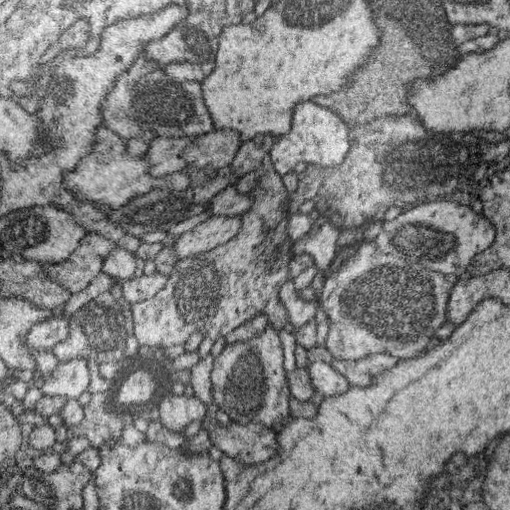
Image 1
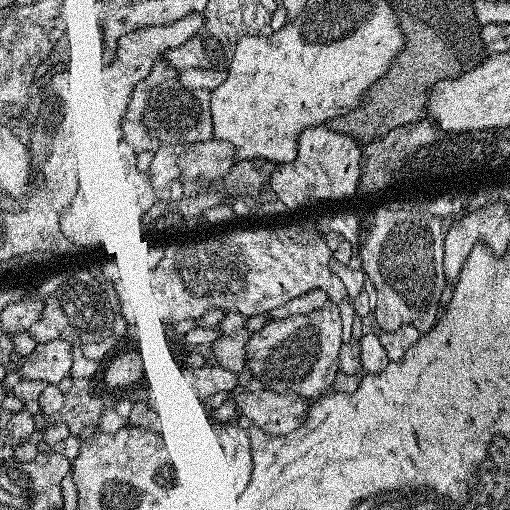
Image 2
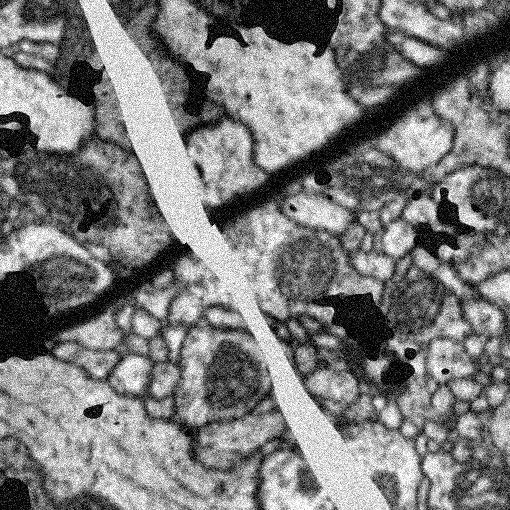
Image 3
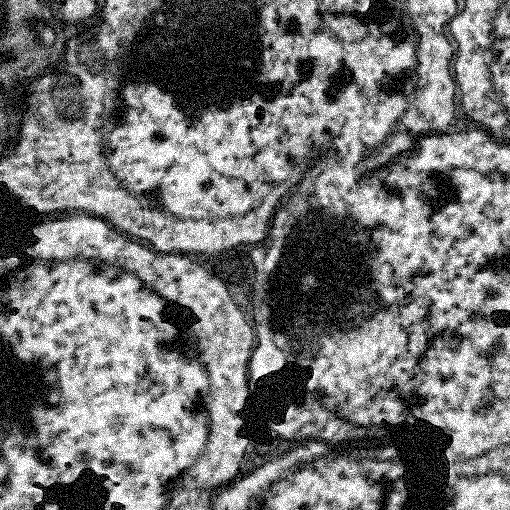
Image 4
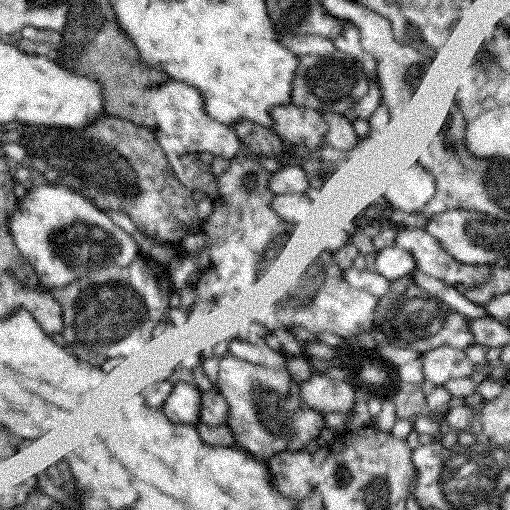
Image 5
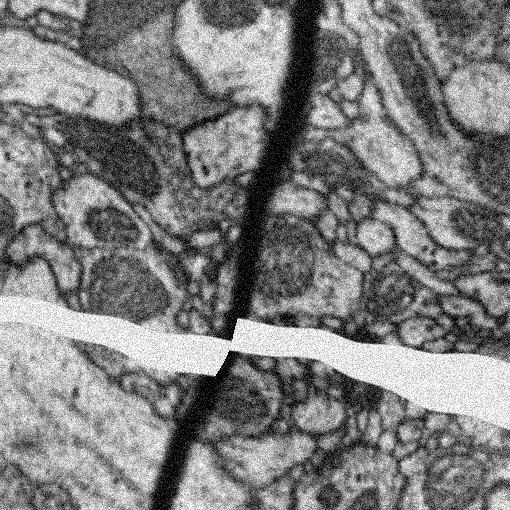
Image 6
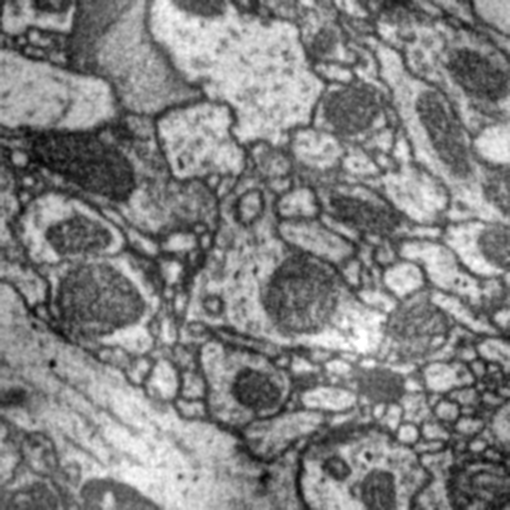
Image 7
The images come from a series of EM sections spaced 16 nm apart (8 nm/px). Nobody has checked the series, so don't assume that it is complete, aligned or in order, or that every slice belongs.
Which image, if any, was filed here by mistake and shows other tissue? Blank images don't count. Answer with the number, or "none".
4

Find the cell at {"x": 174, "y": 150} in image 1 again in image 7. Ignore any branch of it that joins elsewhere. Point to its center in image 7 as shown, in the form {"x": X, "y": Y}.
{"x": 359, "y": 164}

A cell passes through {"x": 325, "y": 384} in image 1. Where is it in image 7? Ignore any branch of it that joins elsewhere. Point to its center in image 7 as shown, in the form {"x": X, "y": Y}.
{"x": 164, "y": 386}

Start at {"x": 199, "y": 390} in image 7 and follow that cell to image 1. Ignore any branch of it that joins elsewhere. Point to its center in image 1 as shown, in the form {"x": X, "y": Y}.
{"x": 299, "y": 387}

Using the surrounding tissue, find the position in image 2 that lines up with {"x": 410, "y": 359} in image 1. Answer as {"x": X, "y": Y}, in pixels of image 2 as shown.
{"x": 427, "y": 333}

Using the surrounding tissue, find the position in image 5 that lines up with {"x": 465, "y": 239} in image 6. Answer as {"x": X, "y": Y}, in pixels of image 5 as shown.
{"x": 484, "y": 252}

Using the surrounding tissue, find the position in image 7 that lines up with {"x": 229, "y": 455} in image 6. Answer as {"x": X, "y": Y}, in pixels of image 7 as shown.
{"x": 247, "y": 438}

